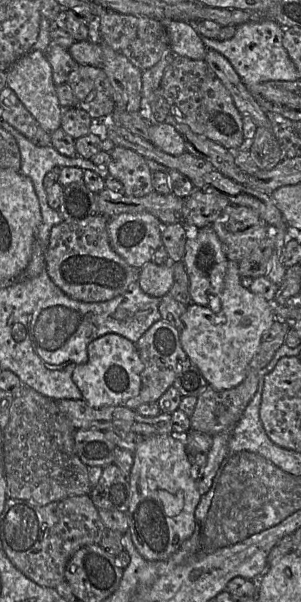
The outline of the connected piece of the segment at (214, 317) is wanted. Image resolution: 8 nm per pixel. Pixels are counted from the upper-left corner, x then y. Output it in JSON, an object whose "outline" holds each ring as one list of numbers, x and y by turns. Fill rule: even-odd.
{"outline":[[229,260,219,297,219,312,194,303,187,306,180,339,188,358,201,371,209,386,228,390,245,380,251,360,261,345,262,335,273,325,276,316,272,302,250,292,241,284,238,262]]}

